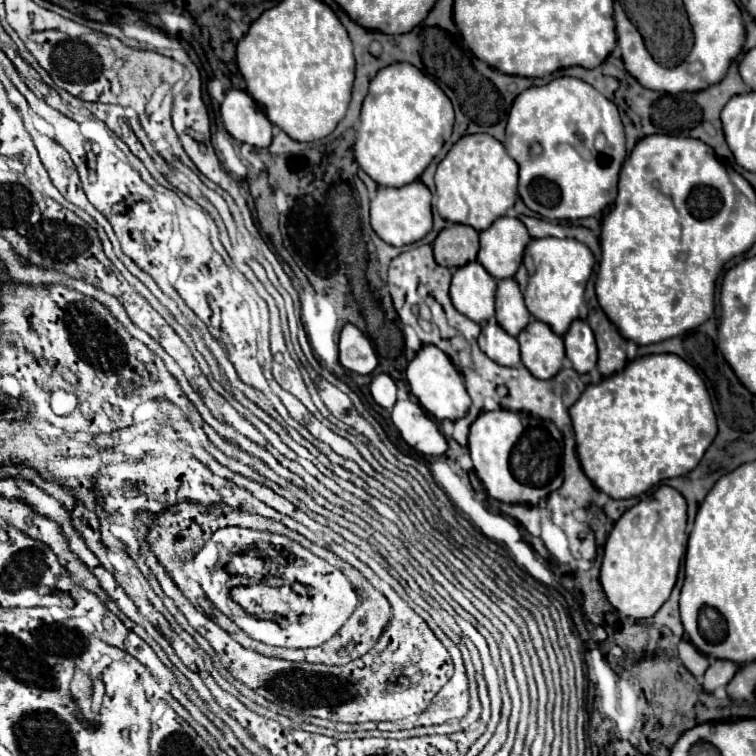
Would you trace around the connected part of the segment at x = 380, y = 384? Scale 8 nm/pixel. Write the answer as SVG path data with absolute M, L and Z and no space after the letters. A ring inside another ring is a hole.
M380 374L370 384L372 398L386 410L390 410L396 404L396 384L388 374Z

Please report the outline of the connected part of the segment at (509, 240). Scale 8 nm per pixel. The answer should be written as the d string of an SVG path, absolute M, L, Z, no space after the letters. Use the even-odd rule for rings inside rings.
M502 216L488 230L480 232L478 262L496 280L512 278L522 262L530 234L518 218Z

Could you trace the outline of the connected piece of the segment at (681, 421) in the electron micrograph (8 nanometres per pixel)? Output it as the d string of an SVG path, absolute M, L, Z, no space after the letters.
M648 354L628 362L622 372L588 386L570 408L570 416L584 474L596 488L616 500L641 496L662 480L694 470L718 431L704 380L676 354Z

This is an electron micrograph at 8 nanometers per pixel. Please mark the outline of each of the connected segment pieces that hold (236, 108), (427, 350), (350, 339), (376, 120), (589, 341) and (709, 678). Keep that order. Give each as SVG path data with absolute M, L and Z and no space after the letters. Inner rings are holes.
M230 90L220 108L226 130L244 144L268 148L272 142L272 124L250 94Z
M426 344L422 346L416 356L410 360L408 368L406 368L406 378L410 382L410 390L412 394L420 400L420 404L436 418L436 420L458 420L462 418L468 408L470 408L470 396L466 392L464 386L464 378L460 374L460 370L456 370L456 366L452 364L452 360L436 346Z
M346 324L340 332L340 364L356 374L372 374L378 366L370 340L354 324Z
M394 62L372 78L362 102L360 126L354 142L358 166L378 186L404 186L420 178L432 158L452 134L452 102L420 68L408 62Z
M584 320L572 322L568 334L564 334L564 344L566 344L566 356L576 372L586 374L596 368L596 360L598 360L596 340L588 322Z
M712 660L712 664L708 666L706 674L704 674L704 680L702 680L702 686L706 692L714 692L716 688L720 686L726 686L732 676L736 674L740 666L736 662L728 662L728 660Z

